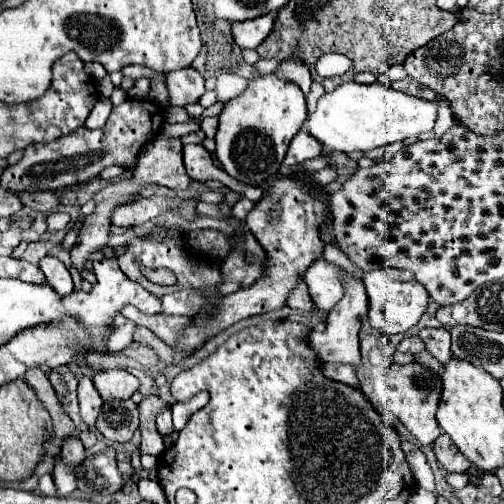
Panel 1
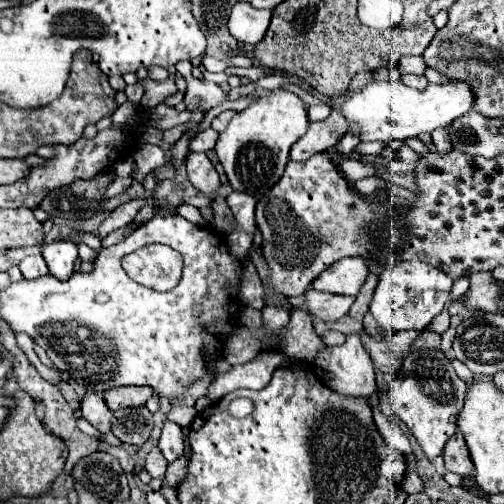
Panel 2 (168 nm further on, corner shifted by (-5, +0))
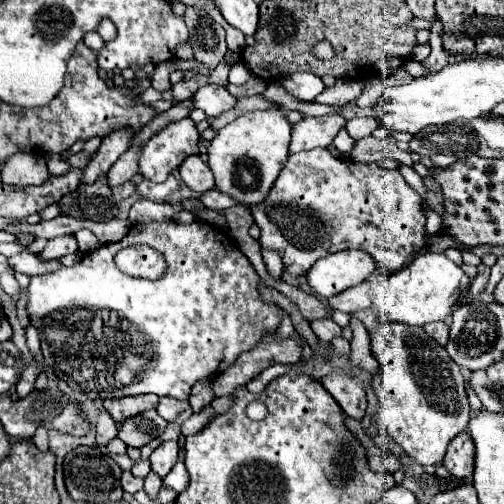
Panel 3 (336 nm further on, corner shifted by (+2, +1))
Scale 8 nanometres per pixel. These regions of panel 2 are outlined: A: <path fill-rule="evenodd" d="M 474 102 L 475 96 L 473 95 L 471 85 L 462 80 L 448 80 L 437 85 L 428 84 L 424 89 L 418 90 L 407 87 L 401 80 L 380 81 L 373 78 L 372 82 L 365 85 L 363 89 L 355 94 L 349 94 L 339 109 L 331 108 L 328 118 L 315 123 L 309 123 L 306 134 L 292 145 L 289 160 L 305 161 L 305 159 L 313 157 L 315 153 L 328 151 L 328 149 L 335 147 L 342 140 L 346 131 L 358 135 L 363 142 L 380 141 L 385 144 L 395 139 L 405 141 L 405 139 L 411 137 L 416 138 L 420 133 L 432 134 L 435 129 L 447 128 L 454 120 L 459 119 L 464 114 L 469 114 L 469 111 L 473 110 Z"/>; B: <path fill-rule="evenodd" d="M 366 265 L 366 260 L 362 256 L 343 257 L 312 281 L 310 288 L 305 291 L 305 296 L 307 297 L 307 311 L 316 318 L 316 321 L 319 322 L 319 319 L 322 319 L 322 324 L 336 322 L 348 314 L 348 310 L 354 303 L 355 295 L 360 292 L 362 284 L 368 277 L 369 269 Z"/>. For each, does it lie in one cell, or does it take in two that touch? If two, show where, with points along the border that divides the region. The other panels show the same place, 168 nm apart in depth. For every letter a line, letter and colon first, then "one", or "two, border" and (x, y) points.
A: two, border (337, 109), (345, 120), (346, 130)
B: two, border (310, 287), (323, 292), (354, 296)

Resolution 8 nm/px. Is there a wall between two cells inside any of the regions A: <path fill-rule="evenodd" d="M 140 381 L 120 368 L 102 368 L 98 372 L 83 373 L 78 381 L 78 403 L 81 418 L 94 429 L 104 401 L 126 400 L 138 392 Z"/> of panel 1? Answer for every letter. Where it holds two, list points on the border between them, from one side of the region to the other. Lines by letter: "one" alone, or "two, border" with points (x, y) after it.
A: two, border (90, 374), (94, 387), (104, 400)

